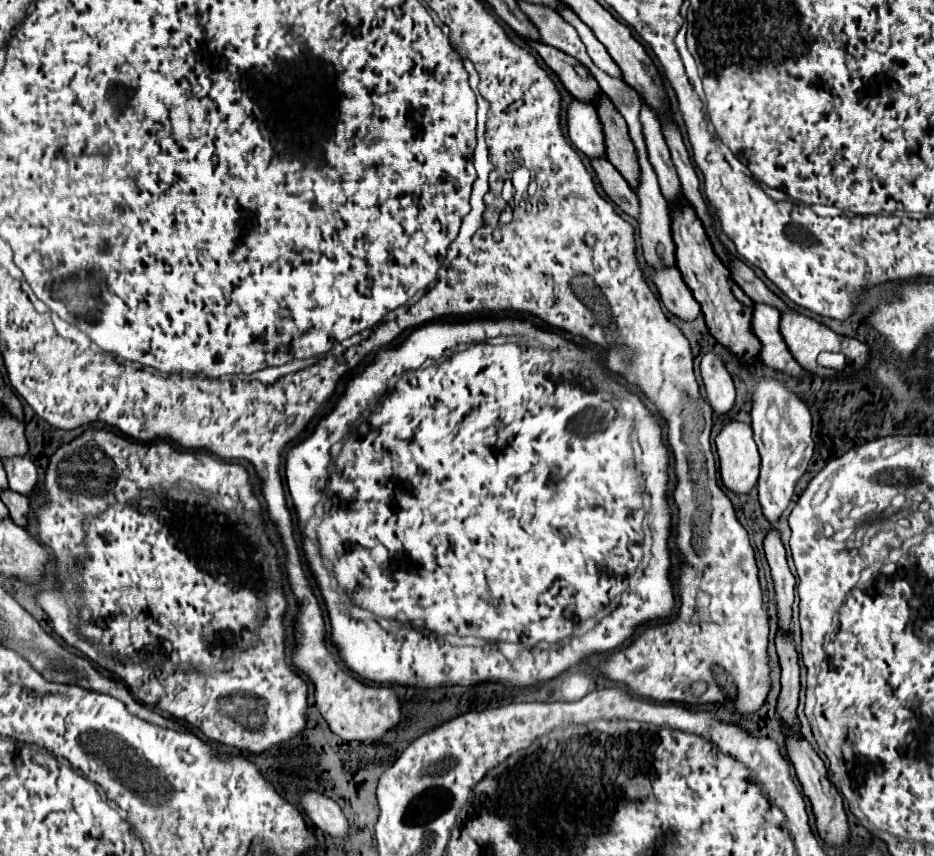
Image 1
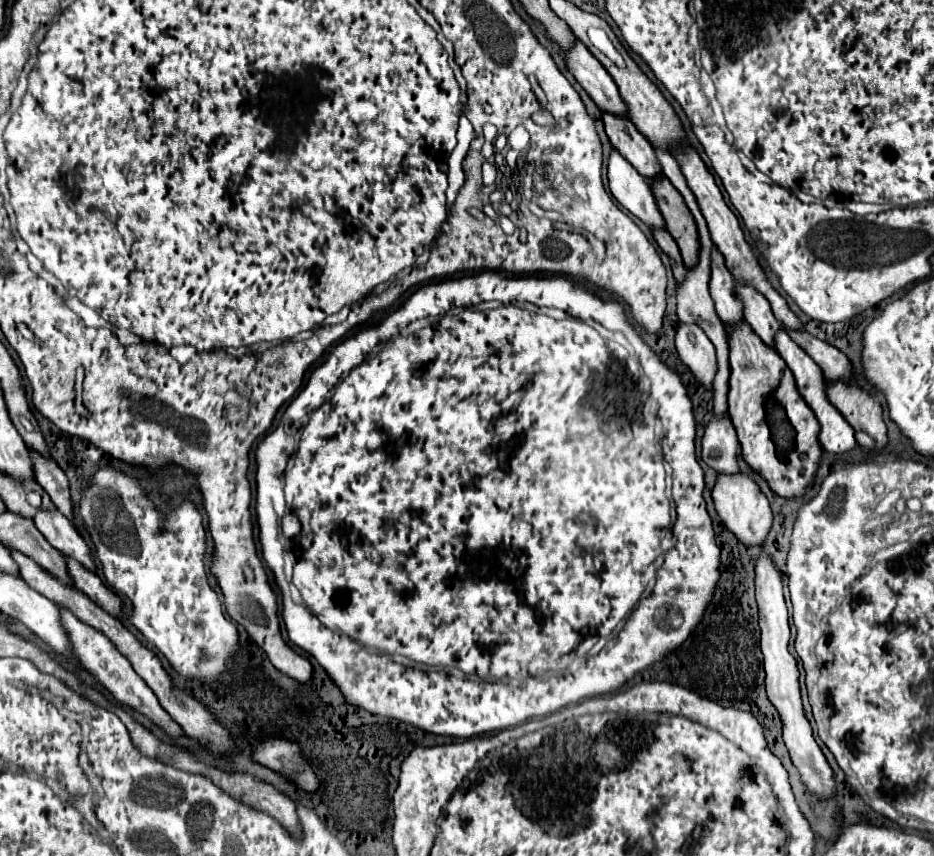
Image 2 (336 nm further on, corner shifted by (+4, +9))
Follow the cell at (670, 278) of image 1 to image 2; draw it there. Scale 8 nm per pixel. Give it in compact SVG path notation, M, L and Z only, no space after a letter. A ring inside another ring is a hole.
M680 323L676 331L676 349L682 363L694 373L702 387L712 391L712 381L716 375L716 351L700 327Z

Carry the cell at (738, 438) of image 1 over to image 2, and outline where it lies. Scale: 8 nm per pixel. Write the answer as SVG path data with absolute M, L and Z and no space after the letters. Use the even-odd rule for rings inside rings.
M738 473L738 475L718 475L716 487L712 491L712 499L714 499L714 507L716 513L720 515L722 523L736 535L736 539L740 543L744 543L746 547L762 547L770 529L772 529L772 511L770 511L770 503L764 497L764 493L758 489L758 485Z

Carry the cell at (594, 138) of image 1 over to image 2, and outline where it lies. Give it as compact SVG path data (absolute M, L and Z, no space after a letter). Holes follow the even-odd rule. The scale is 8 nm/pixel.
M612 151L608 159L608 187L616 201L650 229L666 229L650 183L630 163L624 163L618 151Z

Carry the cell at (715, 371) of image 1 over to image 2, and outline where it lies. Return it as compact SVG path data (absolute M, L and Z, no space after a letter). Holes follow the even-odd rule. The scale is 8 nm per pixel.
M712 417L702 439L702 461L718 475L734 475L738 467L738 439L730 417Z

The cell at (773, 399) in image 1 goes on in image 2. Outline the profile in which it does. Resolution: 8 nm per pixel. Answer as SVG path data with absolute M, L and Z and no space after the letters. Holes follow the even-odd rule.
M762 555L756 563L756 601L760 609L760 629L762 629L762 639L760 647L764 653L764 669L766 669L766 691L780 711L782 723L784 723L784 743L790 751L790 757L794 765L798 767L802 775L802 783L814 791L818 797L832 797L834 793L834 779L832 779L832 769L822 755L818 743L812 737L812 727L804 717L802 701L800 701L800 687L798 687L798 669L796 661L788 651L788 639L790 639L790 627L788 627L788 611L784 605L784 593L782 593L782 575L772 563L768 555Z

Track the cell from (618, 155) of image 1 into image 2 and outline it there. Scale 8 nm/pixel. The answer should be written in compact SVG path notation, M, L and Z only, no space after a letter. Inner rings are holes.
M664 177L660 183L652 183L656 203L666 219L666 229L668 233L676 239L682 259L686 267L696 267L698 263L698 253L700 253L700 241L698 241L698 229L696 221L686 207L682 195L672 187L672 183Z

